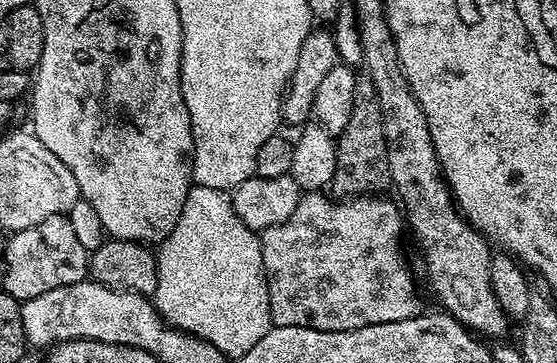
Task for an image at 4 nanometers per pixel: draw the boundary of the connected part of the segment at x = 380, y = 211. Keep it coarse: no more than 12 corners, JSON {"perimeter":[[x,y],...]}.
{"perimeter":[[307,192],[262,231],[271,321],[420,313],[387,196]]}

